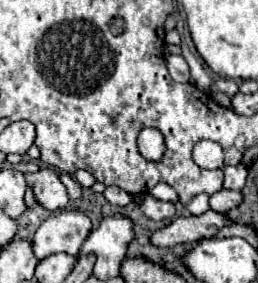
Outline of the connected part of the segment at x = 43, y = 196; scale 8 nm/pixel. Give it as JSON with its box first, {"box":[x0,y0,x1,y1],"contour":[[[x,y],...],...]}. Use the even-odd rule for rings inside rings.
{"box":[26,167,68,211],"contour":[[[40,167],[36,173],[26,175],[26,181],[32,187],[38,205],[42,205],[44,209],[60,211],[68,205],[68,191],[60,181],[58,171],[50,167]]]}

